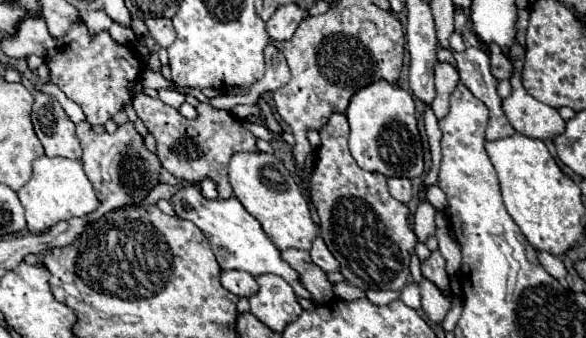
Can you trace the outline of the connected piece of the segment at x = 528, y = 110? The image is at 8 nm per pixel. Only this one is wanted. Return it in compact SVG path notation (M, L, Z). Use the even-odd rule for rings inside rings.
M513 43L507 51L507 59L513 65L511 85L513 93L503 99L503 111L509 123L515 127L517 133L523 133L531 139L553 139L565 131L565 121L557 113L557 109L533 99L523 83L521 83L521 69L525 63L525 49L519 43Z

